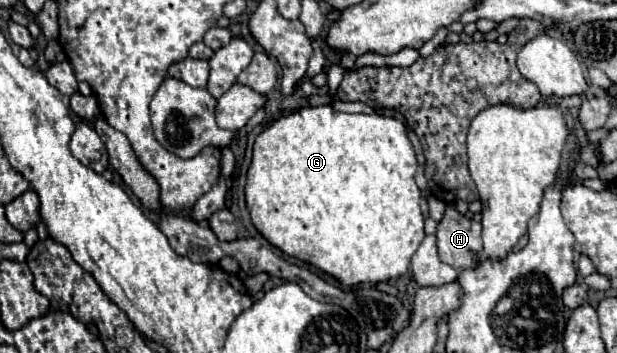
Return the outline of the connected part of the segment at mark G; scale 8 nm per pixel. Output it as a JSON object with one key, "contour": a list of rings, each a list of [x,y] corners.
{"contour":[[[330,105],[322,107],[302,107],[300,111],[294,111],[286,117],[280,117],[274,121],[270,127],[266,127],[254,143],[254,155],[252,163],[248,167],[248,183],[246,183],[246,205],[252,217],[254,227],[280,251],[284,251],[290,257],[298,257],[314,267],[320,267],[328,275],[336,277],[342,285],[358,285],[358,283],[378,283],[378,281],[388,281],[392,277],[400,277],[408,271],[410,259],[420,247],[424,239],[424,217],[420,211],[420,191],[414,181],[416,175],[416,155],[414,147],[408,139],[406,125],[394,117],[386,115],[366,115],[366,113],[342,113],[336,111]]]}

